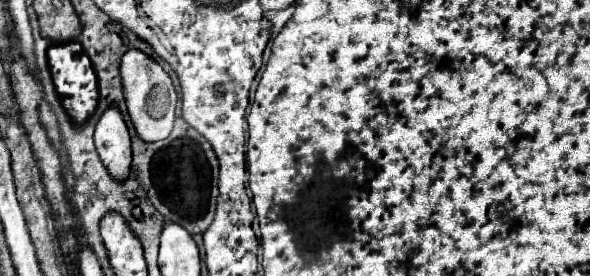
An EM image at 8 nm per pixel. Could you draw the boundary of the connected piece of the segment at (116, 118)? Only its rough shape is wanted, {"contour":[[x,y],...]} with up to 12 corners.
{"contour":[[107,108],[95,128],[103,166],[119,182],[131,172],[123,116]]}

